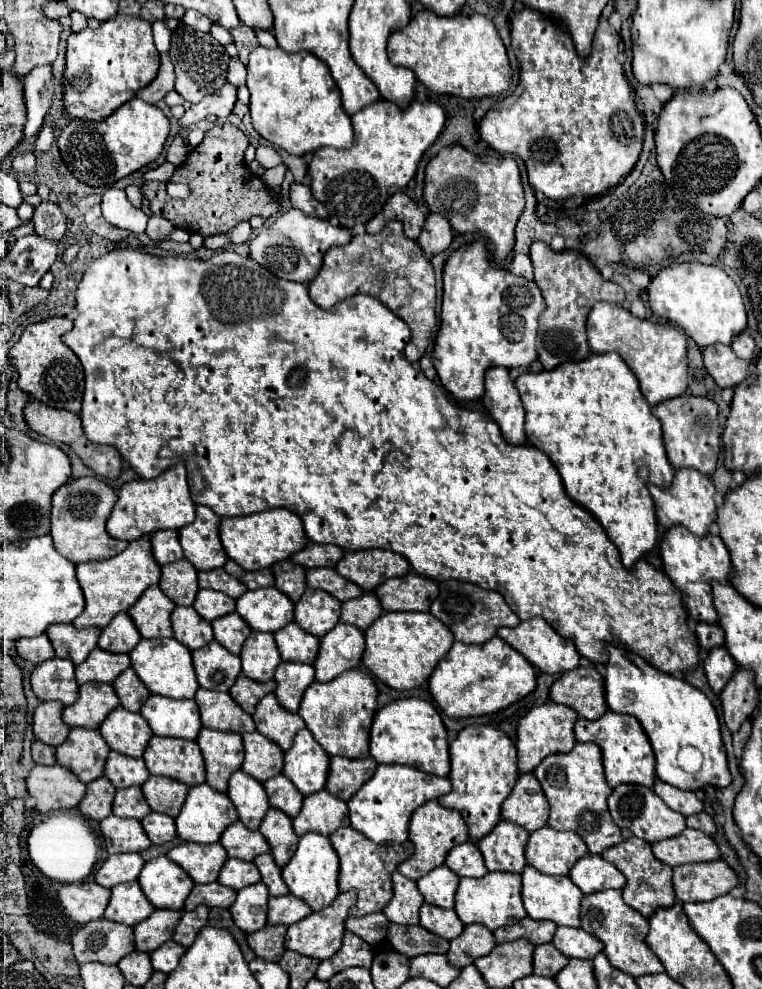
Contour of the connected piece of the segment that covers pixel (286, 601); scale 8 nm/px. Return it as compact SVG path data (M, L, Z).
M275 587L247 591L237 599L237 613L253 631L275 633L293 621L293 601Z

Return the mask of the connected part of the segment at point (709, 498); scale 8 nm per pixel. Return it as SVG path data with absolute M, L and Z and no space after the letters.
M677 469L673 475L673 481L669 487L661 489L657 485L649 487L649 493L655 501L655 509L657 509L657 521L663 527L671 527L671 525L683 525L687 527L691 533L695 533L697 537L703 537L709 533L709 529L713 527L715 519L717 519L717 505L715 505L715 487L713 481L699 473L697 469Z

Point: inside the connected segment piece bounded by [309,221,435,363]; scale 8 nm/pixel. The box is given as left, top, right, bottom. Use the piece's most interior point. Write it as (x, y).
(389, 266)

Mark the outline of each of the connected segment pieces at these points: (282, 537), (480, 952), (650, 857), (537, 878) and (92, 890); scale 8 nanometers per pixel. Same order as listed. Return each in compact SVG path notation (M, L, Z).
M267 509L247 517L223 519L221 521L221 543L227 555L247 571L271 567L275 561L289 559L303 545L307 545L307 535L303 529L303 521L291 513L289 509Z
M473 923L473 925L467 925L463 929L463 933L451 941L451 949L449 949L447 957L449 957L451 965L463 969L463 967L471 965L475 959L491 953L491 949L495 945L497 943L495 943L493 933L487 927Z
M623 829L623 841L619 845L613 845L601 853L603 859L613 863L625 877L627 887L623 889L623 899L629 907L639 911L643 917L651 917L659 907L671 907L675 903L675 891L671 883L673 869L665 863L661 863L653 851L651 845L639 837L635 837L631 831Z
M527 865L523 871L523 903L527 909L527 915L531 919L549 919L557 925L567 927L581 927L579 911L581 911L581 899L583 893L569 877L555 877L555 875L543 875L535 867Z
M95 881L67 883L59 889L59 901L65 913L77 923L89 923L103 917L111 891Z

